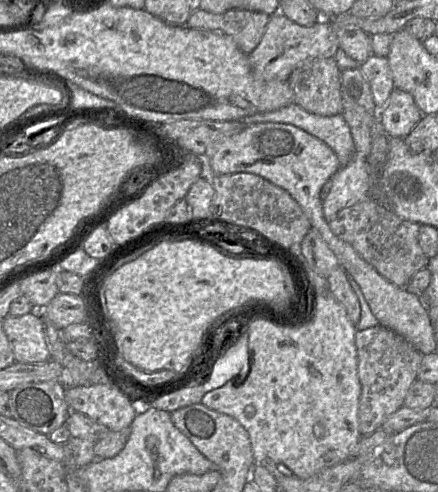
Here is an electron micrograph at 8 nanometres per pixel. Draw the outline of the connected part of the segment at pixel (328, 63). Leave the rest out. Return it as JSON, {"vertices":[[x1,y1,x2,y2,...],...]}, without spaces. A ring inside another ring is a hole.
{"vertices":[[334,57,314,58,297,65,289,76,294,102,303,109,322,116,341,113,341,70]]}

